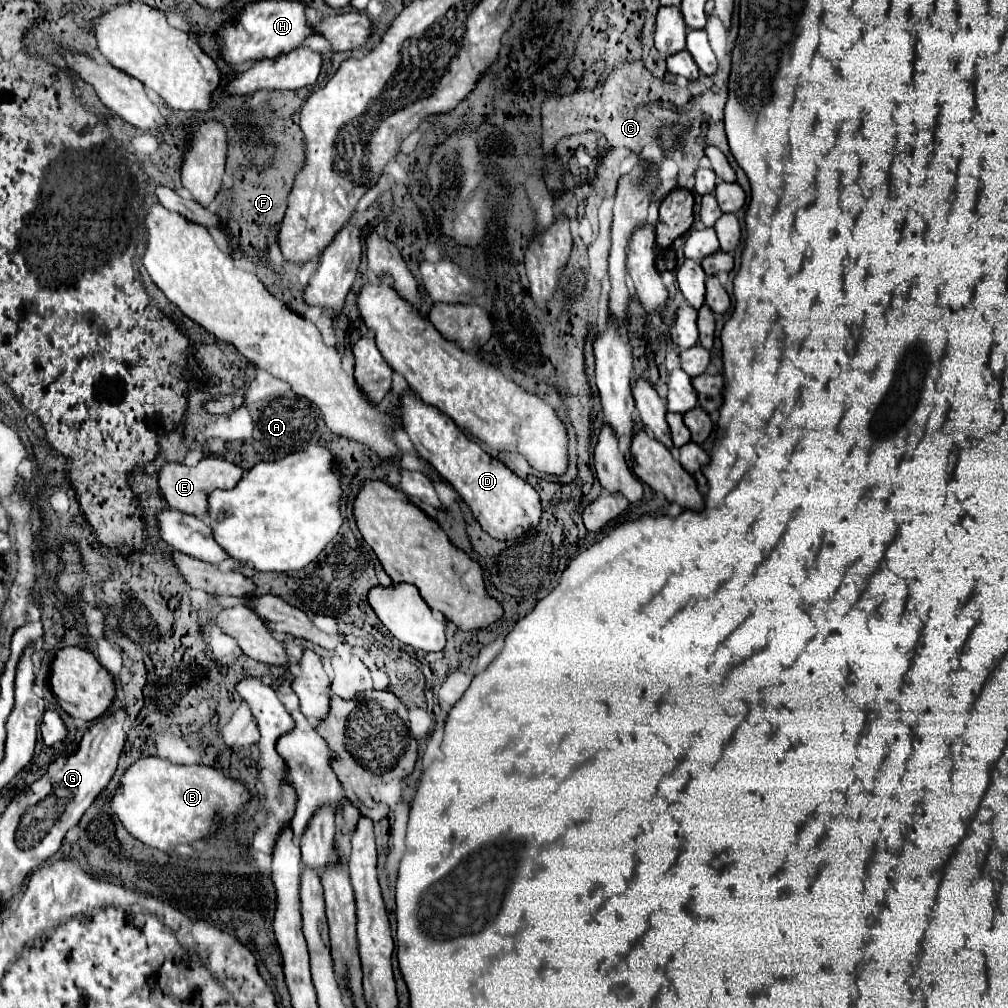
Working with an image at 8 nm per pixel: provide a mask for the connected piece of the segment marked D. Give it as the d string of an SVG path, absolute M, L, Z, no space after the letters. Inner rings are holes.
M406 391L400 397L400 419L416 453L458 491L488 535L496 539L514 539L522 531L538 525L542 513L538 493L524 479L514 475L502 461L490 457L480 445L470 441L450 417L420 401L420 397L412 391ZM414 415L418 415L418 431L414 431Z

